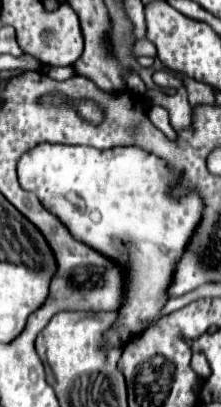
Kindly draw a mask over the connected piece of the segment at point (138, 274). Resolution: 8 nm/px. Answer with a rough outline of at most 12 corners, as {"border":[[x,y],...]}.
{"border":[[39,143],[17,179],[123,269],[129,343],[203,217],[135,145]]}

